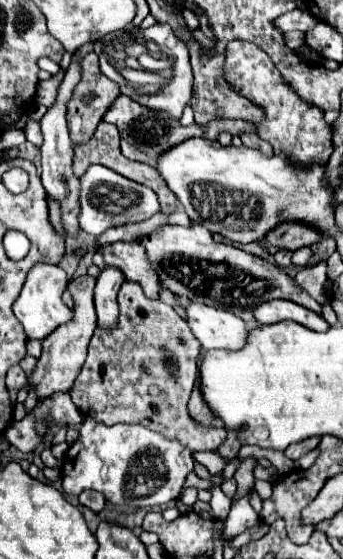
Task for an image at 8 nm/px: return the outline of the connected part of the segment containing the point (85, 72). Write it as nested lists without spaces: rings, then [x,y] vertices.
[[[91,51],[83,57],[83,69],[81,69],[81,81],[77,83],[71,101],[67,103],[67,125],[69,125],[69,135],[73,143],[85,143],[85,139],[91,139],[91,135],[95,133],[95,127],[101,123],[103,115],[107,113],[107,109],[111,107],[111,103],[121,95],[119,85],[111,79],[107,79],[101,71],[99,71],[99,61],[97,55]]]

